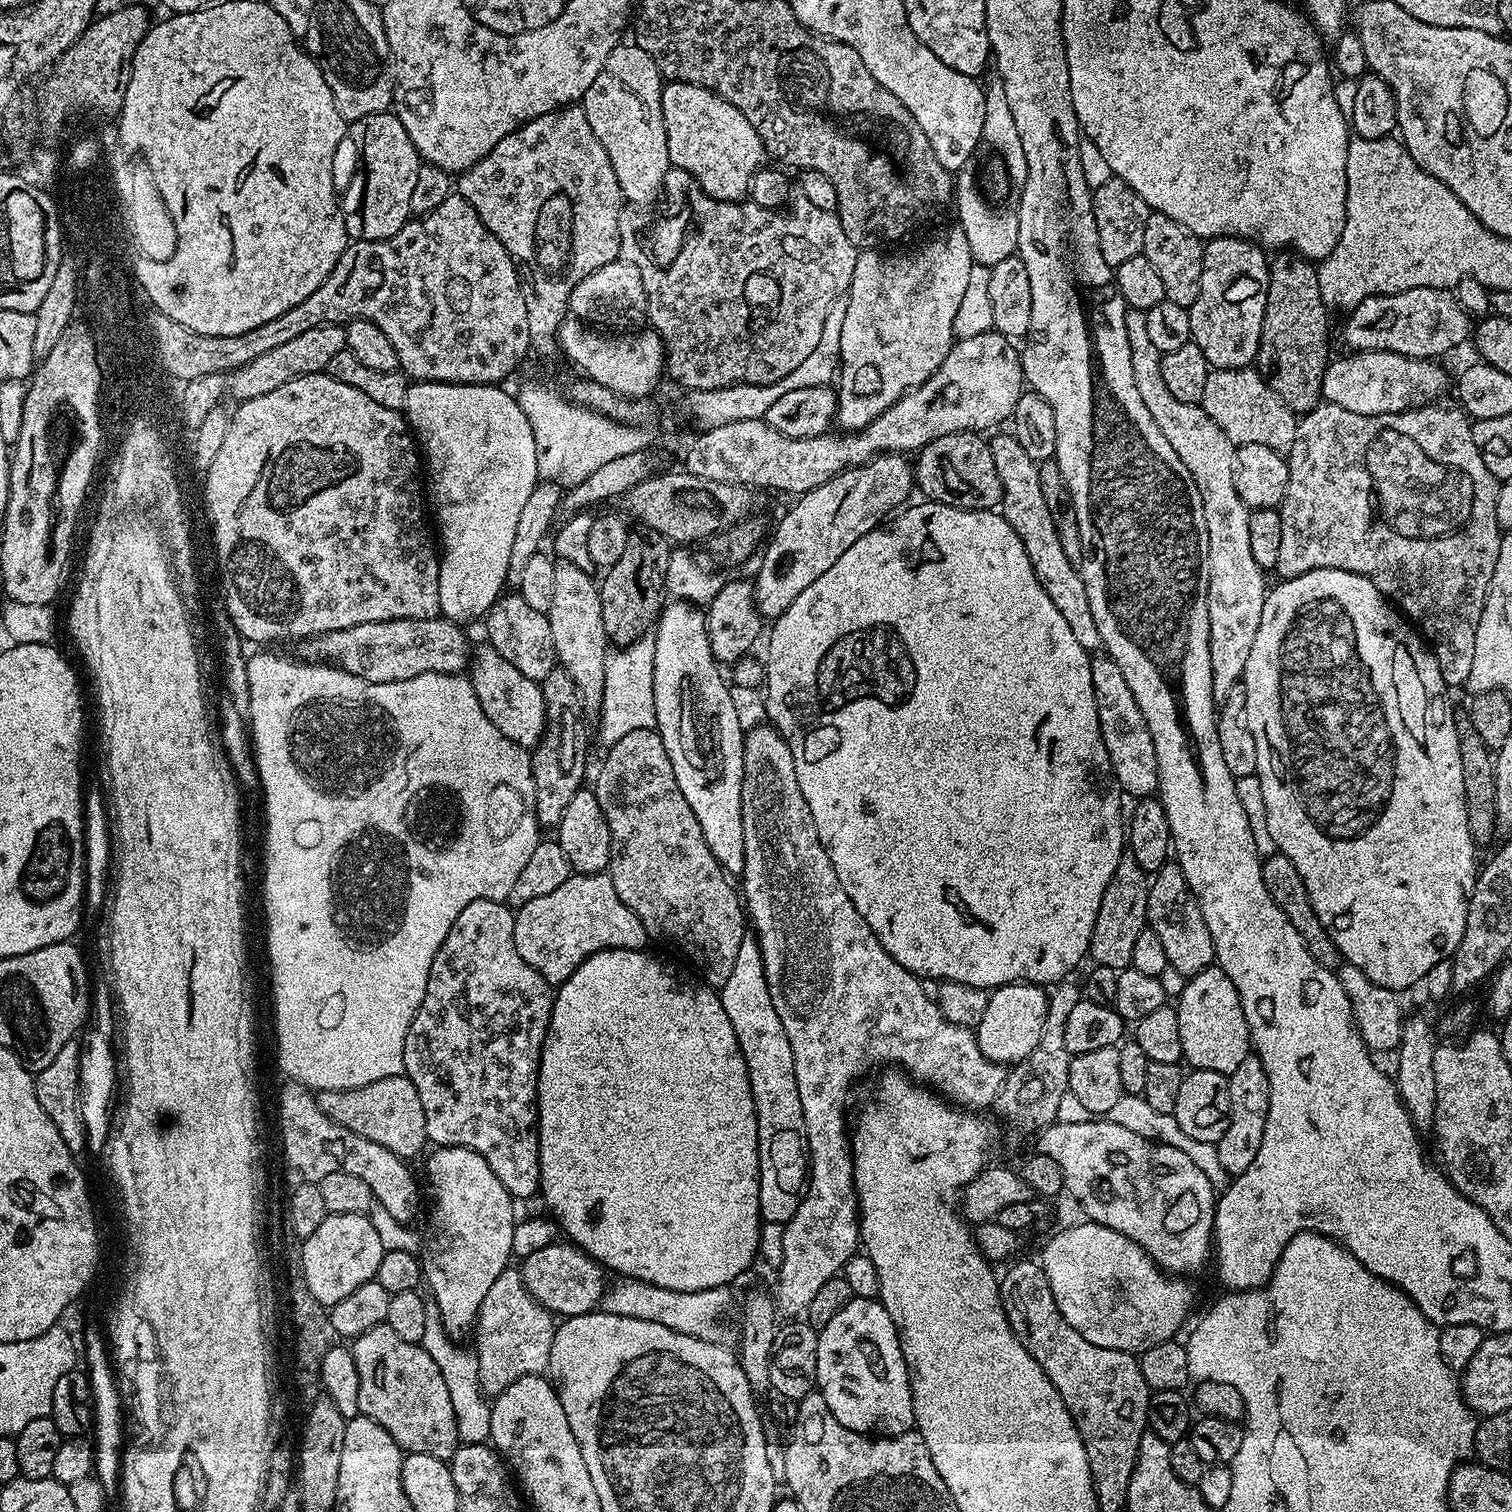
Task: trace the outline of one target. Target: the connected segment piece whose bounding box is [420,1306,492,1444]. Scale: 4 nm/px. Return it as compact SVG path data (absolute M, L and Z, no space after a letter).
M435 1307L426 1308L426 1328L420 1339L420 1344L434 1358L438 1370L442 1370L442 1379L446 1381L446 1390L450 1392L450 1402L454 1404L454 1414L458 1422L458 1434L465 1444L482 1444L491 1437L490 1420L492 1410L489 1401L480 1391L480 1381L477 1378L478 1362L471 1351L455 1348L453 1337L448 1335L444 1324L440 1321Z

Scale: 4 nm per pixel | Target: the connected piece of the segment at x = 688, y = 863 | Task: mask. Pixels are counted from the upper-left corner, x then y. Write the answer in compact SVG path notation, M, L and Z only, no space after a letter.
M651 728L633 730L611 744L606 752L608 753L604 756L604 765L601 766L600 773L596 776L594 791L598 798L598 806L602 806L602 814L610 826L612 849L606 871L612 877L614 890L618 890L618 898L622 898L622 902L626 902L626 906L630 906L630 910L634 910L634 914L638 914L642 926L653 941L661 940L662 943L677 948L704 975L703 983L719 990L724 987L726 978L730 978L730 970L734 970L734 961L738 958L738 946L742 946L742 942L746 938L746 909L742 903L741 893L737 889L736 892L732 889L733 881L718 862L718 858L714 858L710 846L706 846L702 826L698 826L698 818L694 818L694 810L690 810L690 802L686 802L682 790L678 790L678 778L674 778L674 766L666 754L660 733Z

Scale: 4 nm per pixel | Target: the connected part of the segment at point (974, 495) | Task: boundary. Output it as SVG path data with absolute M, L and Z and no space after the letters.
M979 431L942 434L919 449L914 456L914 484L921 497L951 508L969 508L971 512L987 512L999 505L1004 491L994 468L994 456Z

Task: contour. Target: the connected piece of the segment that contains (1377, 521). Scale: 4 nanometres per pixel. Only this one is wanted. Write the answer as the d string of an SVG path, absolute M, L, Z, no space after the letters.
M1321 402L1316 405L1313 412L1303 413L1299 417L1294 434L1294 446L1286 454L1288 485L1278 509L1282 520L1282 542L1278 542L1278 562L1274 572L1275 575L1278 574L1277 577L1289 580L1310 570L1333 568L1353 572L1374 582L1376 589L1415 625L1425 641L1430 642L1436 660L1440 663L1445 684L1464 686L1470 678L1470 666L1474 663L1474 634L1478 634L1478 622L1482 618L1488 587L1494 578L1494 566L1498 566L1498 550L1502 539L1502 529L1498 526L1498 520L1494 518L1494 498L1498 482L1492 477L1490 470L1486 470L1486 462L1482 462L1480 447L1476 444L1476 437L1472 435L1472 424L1459 407L1444 409L1436 404L1426 404L1424 409L1434 414L1436 422L1440 424L1440 432L1446 436L1446 444L1444 444L1446 454L1440 450L1428 452L1428 448L1422 448L1422 444L1418 444L1414 436L1400 432L1396 426L1388 426L1388 432L1404 436L1404 438L1388 438L1390 442L1394 442L1392 448L1396 448L1396 458L1388 458L1388 464L1412 462L1410 458L1412 454L1404 458L1400 450L1404 450L1406 442L1410 442L1410 446L1416 444L1416 448L1426 460L1422 462L1426 466L1418 470L1424 470L1428 480L1420 482L1422 492L1418 492L1418 484L1414 490L1412 476L1408 474L1406 480L1410 482L1404 482L1408 490L1406 494L1404 494L1404 484L1400 482L1400 502L1404 502L1404 496L1424 494L1424 508L1430 510L1430 516L1424 514L1424 524L1432 522L1434 518L1432 512L1436 514L1444 512L1450 514L1444 518L1452 518L1448 528L1432 534L1400 532L1390 522L1386 508L1380 502L1382 496L1374 494L1374 474L1370 472L1370 468L1368 474L1350 472L1352 446L1348 446L1348 434L1346 434L1348 432L1346 426L1350 422L1346 409L1340 404Z

